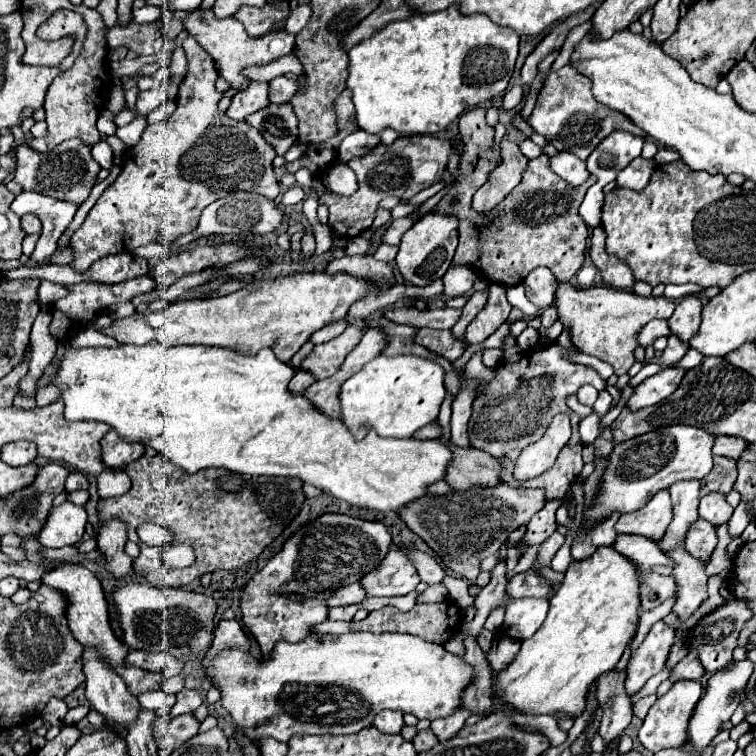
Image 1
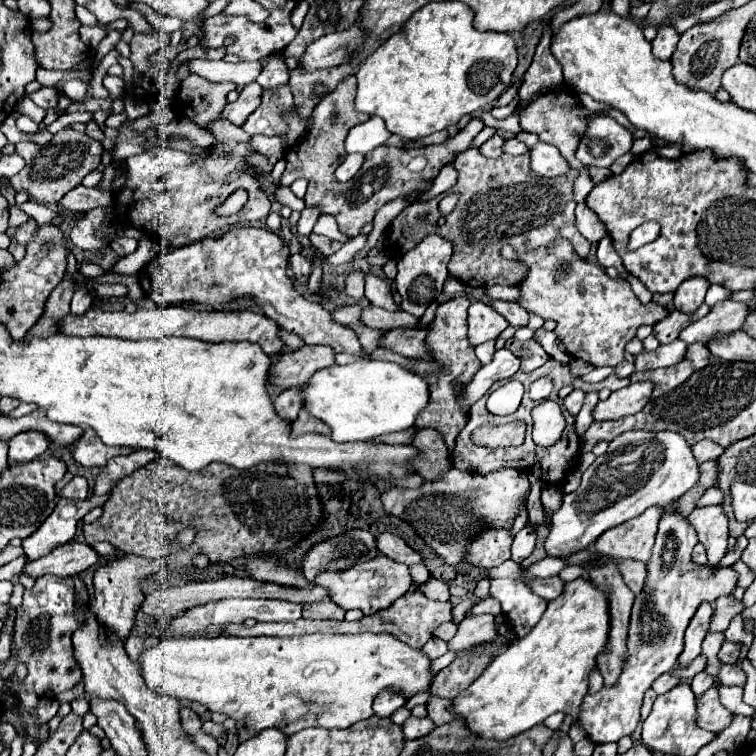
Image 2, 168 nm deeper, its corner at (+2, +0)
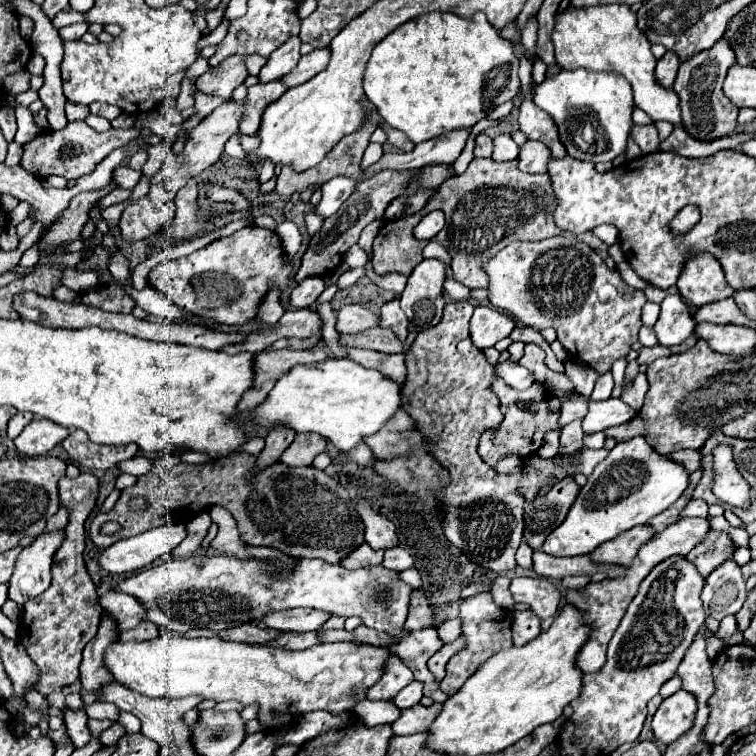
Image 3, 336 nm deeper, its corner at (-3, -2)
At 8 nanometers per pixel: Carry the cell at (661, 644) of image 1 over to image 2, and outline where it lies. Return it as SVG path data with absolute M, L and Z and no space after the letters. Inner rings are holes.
M677 500L669 502L663 508L653 556L647 564L647 584L633 602L625 672L621 674L617 686L603 688L597 696L587 694L581 704L581 726L595 744L619 742L619 738L633 734L639 722L643 694L651 688L657 676L669 672L677 664L677 658L683 652L683 632L693 616L693 610L697 610L697 604L701 604L701 600L713 602L735 590L737 574L731 568L711 572L691 562L691 550L697 542L697 532L689 524L687 516L677 510Z

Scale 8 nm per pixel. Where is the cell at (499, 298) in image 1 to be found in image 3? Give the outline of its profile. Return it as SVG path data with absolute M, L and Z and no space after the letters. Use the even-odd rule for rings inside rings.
M478 306L470 320L470 336L474 346L480 350L490 348L498 340L510 336L512 330L514 330L514 320L508 314L498 312L496 308Z

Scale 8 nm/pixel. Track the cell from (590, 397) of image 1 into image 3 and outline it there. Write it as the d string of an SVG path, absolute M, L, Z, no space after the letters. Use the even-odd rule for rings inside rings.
M576 396L576 398L572 398L572 400L566 400L566 402L562 404L562 410L560 410L558 426L564 428L564 426L570 424L572 420L584 418L584 416L586 416L586 402L588 402L588 398L584 398L584 396Z

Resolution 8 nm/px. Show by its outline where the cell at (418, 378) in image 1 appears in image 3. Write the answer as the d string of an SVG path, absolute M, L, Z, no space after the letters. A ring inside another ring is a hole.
M326 358L314 364L298 364L282 374L266 400L250 412L248 422L260 428L280 424L294 432L316 432L346 452L366 436L378 432L398 408L400 388L394 382L350 358Z

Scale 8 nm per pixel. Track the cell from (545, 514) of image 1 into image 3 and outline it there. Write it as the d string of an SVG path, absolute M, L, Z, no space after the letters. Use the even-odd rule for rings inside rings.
M520 544L518 552L516 552L516 562L518 562L518 566L522 566L522 568L530 568L532 548L530 548L528 544Z

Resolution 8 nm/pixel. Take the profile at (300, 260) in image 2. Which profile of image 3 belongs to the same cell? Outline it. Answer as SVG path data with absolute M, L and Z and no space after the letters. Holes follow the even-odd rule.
M306 278L306 282L300 282L292 294L290 294L290 306L294 308L308 308L324 290L322 278Z

